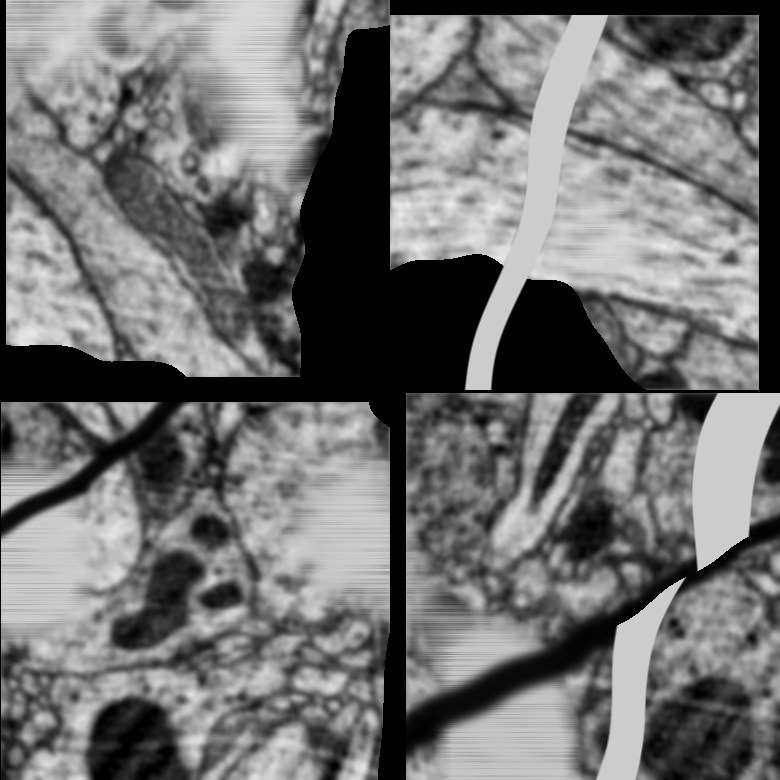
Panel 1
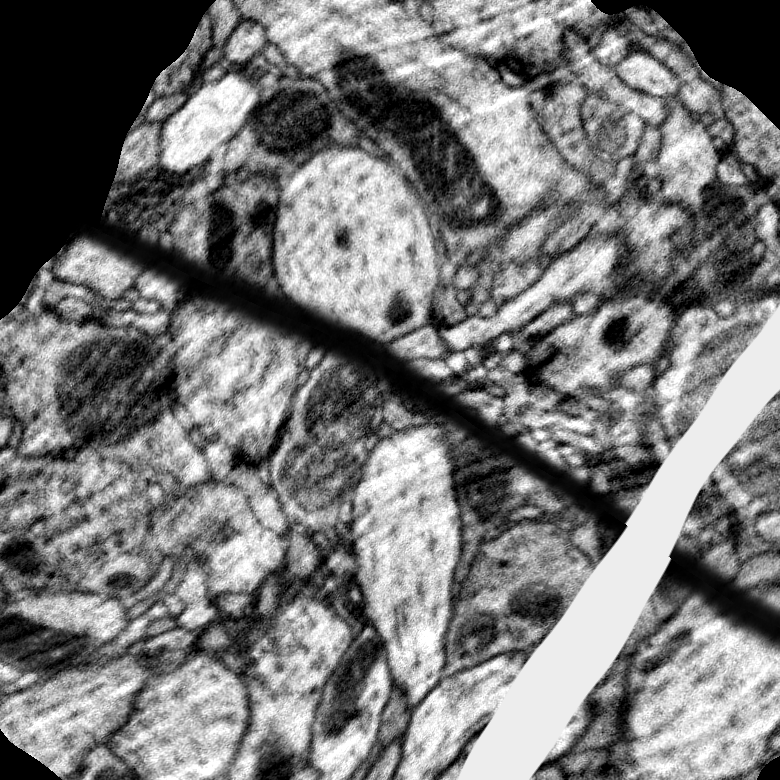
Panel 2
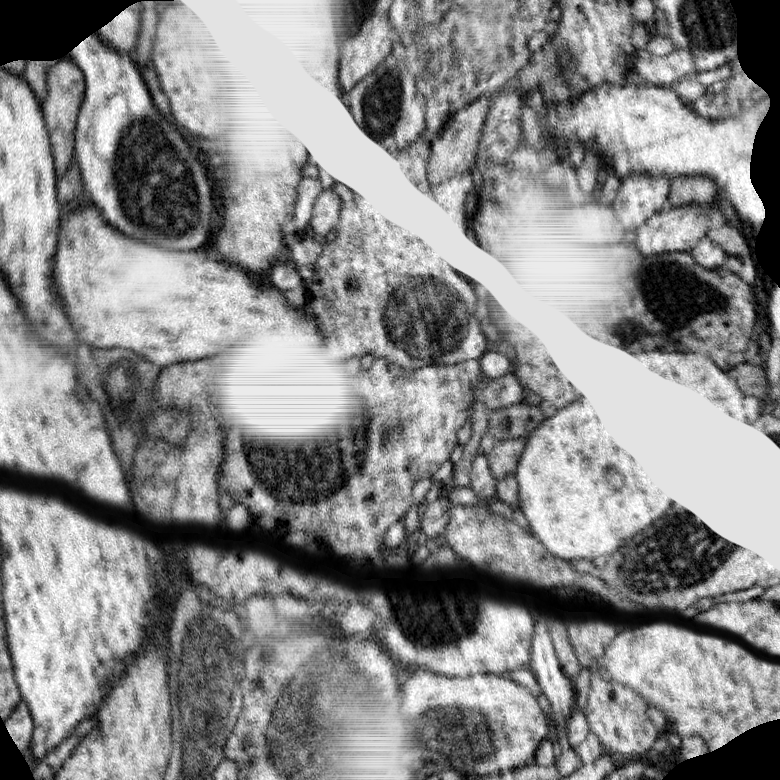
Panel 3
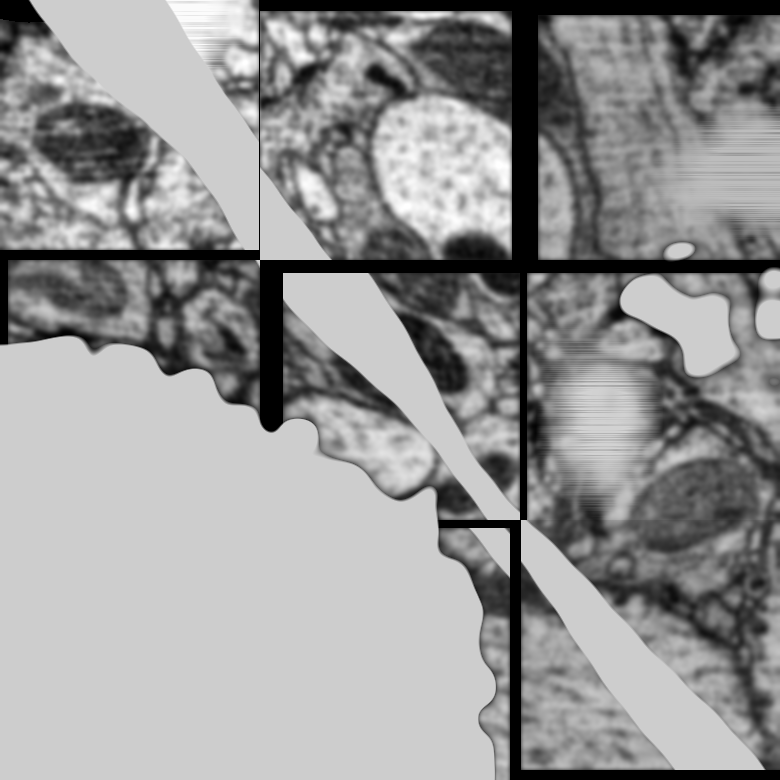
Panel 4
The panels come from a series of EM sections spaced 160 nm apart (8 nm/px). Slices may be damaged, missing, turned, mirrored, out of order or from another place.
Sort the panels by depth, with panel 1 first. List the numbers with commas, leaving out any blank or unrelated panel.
1, 3, 2, 4

